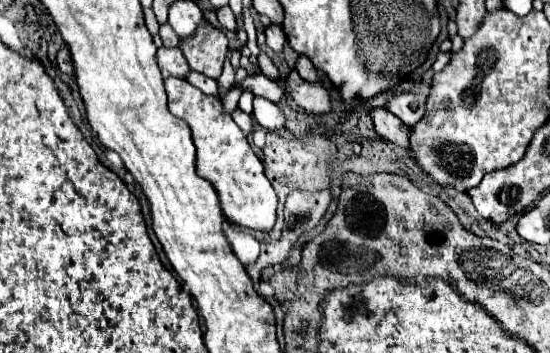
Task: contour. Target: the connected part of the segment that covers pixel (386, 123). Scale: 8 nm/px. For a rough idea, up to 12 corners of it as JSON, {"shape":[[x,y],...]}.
{"shape":[[372,110],[374,128],[386,142],[410,148],[410,126],[392,112]]}

